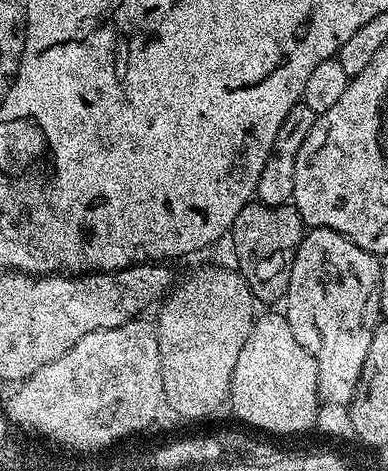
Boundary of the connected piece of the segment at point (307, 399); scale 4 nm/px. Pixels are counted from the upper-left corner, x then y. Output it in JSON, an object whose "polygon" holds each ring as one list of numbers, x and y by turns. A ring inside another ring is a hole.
{"polygon":[[271,310,268,316,260,315,256,319,249,338,245,338,245,346,241,346,241,354,237,354,237,366,233,366,229,408,235,411,239,420,248,424,248,429,260,428,263,432,276,432,279,436,291,436,294,432,312,431,316,427,318,406,321,403,319,394,319,371,317,362,297,338,293,338,293,330,289,326,286,315,282,311]]}

